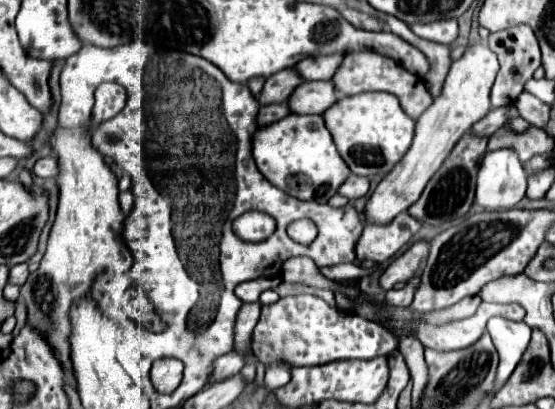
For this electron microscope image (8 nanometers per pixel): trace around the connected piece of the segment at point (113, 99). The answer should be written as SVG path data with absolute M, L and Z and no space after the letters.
M103 83L95 89L95 107L93 107L93 123L101 123L105 119L115 117L127 103L125 89L121 85Z

